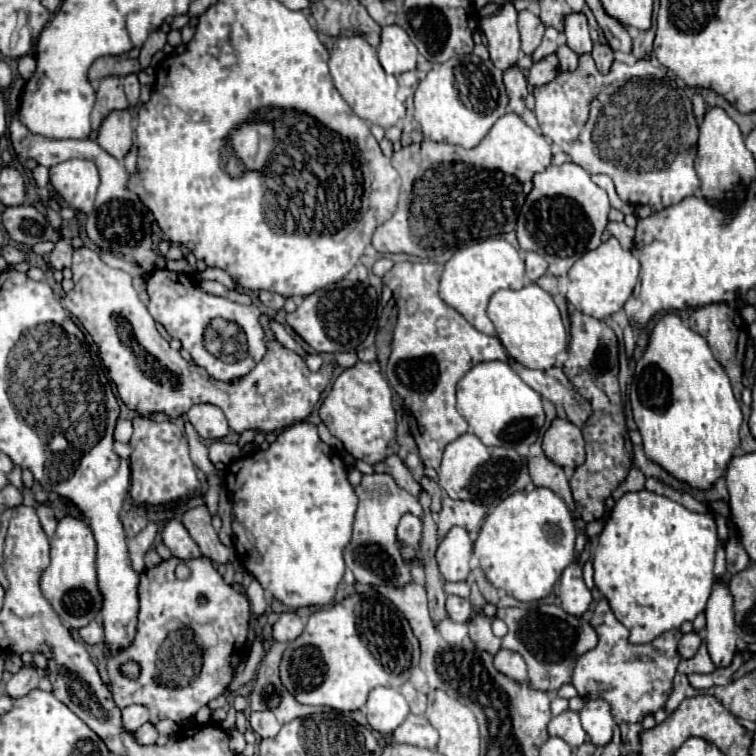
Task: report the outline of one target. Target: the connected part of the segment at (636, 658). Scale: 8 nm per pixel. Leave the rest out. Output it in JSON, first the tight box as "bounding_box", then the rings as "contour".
{"bounding_box":[572,597,682,723],"contour":[[[604,597],[594,605],[590,625],[594,625],[594,631],[598,633],[598,645],[576,661],[572,685],[576,687],[578,695],[582,699],[604,699],[612,707],[614,719],[628,723],[642,721],[646,713],[656,713],[658,709],[664,709],[666,699],[672,691],[676,667],[680,663],[676,645],[682,633],[666,631],[652,643],[630,645],[628,629],[614,617]]]}

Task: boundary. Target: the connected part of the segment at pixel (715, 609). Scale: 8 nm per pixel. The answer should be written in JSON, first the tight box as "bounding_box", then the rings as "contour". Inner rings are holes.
{"bounding_box":[706,585,738,667],"contour":[[[714,585],[706,605],[706,647],[716,667],[728,667],[736,655],[738,635],[734,631],[734,605],[728,585]]]}

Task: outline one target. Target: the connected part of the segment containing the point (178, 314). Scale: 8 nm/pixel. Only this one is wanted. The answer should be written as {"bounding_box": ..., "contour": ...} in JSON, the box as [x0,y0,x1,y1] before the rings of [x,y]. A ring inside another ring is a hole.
{"bounding_box":[148,269,266,383],"contour":[[[156,269],[150,277],[148,277],[148,295],[150,295],[150,301],[148,301],[148,311],[150,315],[154,317],[156,323],[164,325],[164,329],[168,331],[170,337],[176,337],[182,341],[182,347],[192,355],[194,363],[198,367],[204,367],[206,373],[216,379],[216,381],[222,381],[222,383],[232,383],[240,377],[244,377],[250,369],[254,369],[254,365],[262,359],[262,355],[266,353],[266,341],[264,341],[264,331],[260,327],[260,311],[256,305],[242,305],[242,303],[234,303],[234,301],[228,301],[224,297],[216,297],[216,295],[210,295],[210,293],[204,293],[200,291],[186,275],[172,275],[168,269]],[[216,317],[222,317],[226,321],[232,321],[236,323],[238,327],[244,329],[246,333],[246,339],[248,339],[248,357],[244,361],[238,361],[238,363],[224,363],[220,361],[218,357],[210,355],[206,349],[204,349],[204,331],[208,329],[210,321],[216,319]]]}

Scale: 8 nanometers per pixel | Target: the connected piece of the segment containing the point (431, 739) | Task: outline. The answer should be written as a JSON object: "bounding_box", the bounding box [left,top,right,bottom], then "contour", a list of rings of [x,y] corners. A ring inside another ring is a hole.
{"bounding_box":[392,715,438,749],"contour":[[[408,715],[406,721],[394,729],[392,739],[396,743],[408,743],[424,749],[436,749],[438,733],[436,729],[426,721],[424,715]]]}

